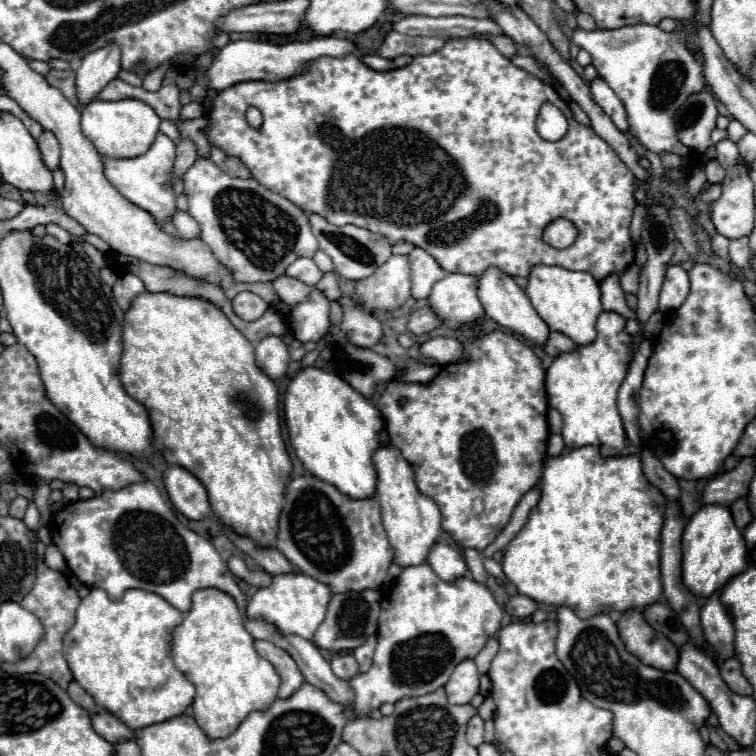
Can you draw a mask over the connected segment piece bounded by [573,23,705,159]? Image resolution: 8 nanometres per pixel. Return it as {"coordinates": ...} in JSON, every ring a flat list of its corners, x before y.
{"coordinates":[[637,23,611,31,575,29,573,41,591,53,593,67,599,71,599,77,605,79,623,101,629,131,637,137,637,141,657,155,673,151,687,159,689,149,675,137,673,113,691,93,699,93,705,87,705,79,701,57,689,53,685,47,685,31,665,33,657,25]]}

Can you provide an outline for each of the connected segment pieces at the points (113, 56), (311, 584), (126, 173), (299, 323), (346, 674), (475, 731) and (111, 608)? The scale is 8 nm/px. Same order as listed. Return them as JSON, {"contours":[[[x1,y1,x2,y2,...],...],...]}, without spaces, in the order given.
{"contours":[[[107,43,101,49,87,53,77,69,77,97,81,105,87,105,95,95,117,77,121,71,121,49,115,43]],[[293,571,285,575,273,575,273,581,269,587,261,587,247,605,249,617,263,617,265,621,273,623,281,633,289,635,301,635,305,639,311,639,317,627,323,623,327,603,331,599,329,585,323,585,321,581,315,581,313,577,307,577,305,573]],[[159,133,155,143,151,145,151,149,145,155,139,157,131,157,131,159,113,159,113,157,103,157,103,169,105,169,105,177,109,179,109,183,131,203,135,203,137,207,149,211,157,223,169,219,175,213,175,195,173,195,173,187,169,183,169,171,173,167,175,161,175,143]],[[313,287,307,301,295,305,291,309,291,327,295,331,295,337,305,341,319,341,327,329,329,329,329,299,327,295]],[[335,653,333,655,333,661,331,661,331,667,333,667,333,673,341,679,351,679,355,677,359,671,357,671,357,661,351,653]],[[479,715,471,717,471,721,467,723,467,741,473,747,479,747,483,743,483,719]],[[91,589,91,593,81,601,77,609,77,621,67,631,65,659,73,673,73,679,107,711,127,723,129,729,141,729,147,725,163,723,167,719,179,717,193,703,195,687,175,669,171,655,171,633,175,625,183,621,183,613,171,607,157,593,143,589,129,589,121,601,111,601,103,589]]]}

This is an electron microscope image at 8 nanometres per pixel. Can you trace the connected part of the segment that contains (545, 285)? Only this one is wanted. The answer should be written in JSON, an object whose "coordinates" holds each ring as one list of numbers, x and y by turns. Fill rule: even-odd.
{"coordinates":[[533,265,527,277,525,293,531,299,531,305,535,307,539,317,549,325,551,331,559,331,571,337,577,345,587,345,597,337,595,323,599,313,603,311,603,305,599,281,591,273,569,271,551,265]]}

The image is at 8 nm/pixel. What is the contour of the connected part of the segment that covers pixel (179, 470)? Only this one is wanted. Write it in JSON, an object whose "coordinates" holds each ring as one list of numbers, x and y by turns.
{"coordinates":[[171,465,163,473,163,481,171,503,187,519,203,519,211,513,207,491,191,471,179,465]]}

